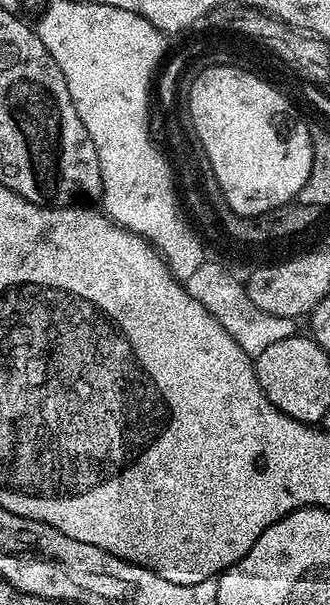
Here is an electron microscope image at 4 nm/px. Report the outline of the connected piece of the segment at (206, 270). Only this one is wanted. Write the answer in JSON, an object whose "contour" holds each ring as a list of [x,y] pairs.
{"contour":[[[206,262],[185,281],[184,286],[189,295],[204,305],[216,317],[220,325],[224,326],[232,339],[251,358],[255,359],[269,346],[276,345],[278,341],[297,334],[298,325],[292,318],[276,317],[275,314],[266,313],[257,308],[248,296],[245,284],[237,279],[238,277],[233,272],[222,270]]]}

